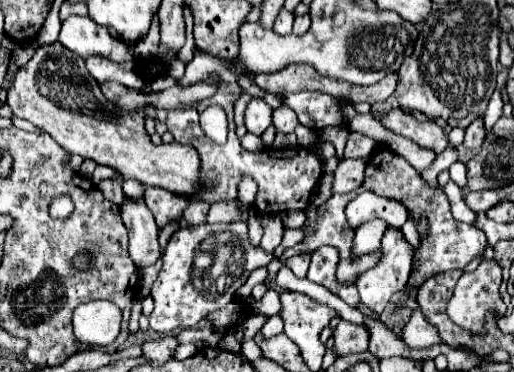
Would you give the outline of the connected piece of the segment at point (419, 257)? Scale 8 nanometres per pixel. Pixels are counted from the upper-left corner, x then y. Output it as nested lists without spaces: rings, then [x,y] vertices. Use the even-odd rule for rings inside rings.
[[[378,144],[376,150],[378,152],[372,156],[372,162],[376,162],[376,164],[368,166],[368,172],[366,172],[368,180],[364,180],[364,190],[376,190],[382,196],[404,200],[404,204],[408,206],[408,210],[412,214],[414,224],[418,224],[424,218],[424,220],[428,220],[428,226],[430,226],[430,232],[420,238],[420,246],[414,248],[414,264],[412,264],[412,274],[408,280],[406,294],[410,294],[412,290],[416,290],[416,286],[424,284],[428,278],[432,278],[440,272],[464,270],[478,254],[484,254],[484,250],[488,246],[486,234],[482,230],[474,228],[472,224],[458,222],[452,216],[450,200],[444,194],[442,186],[434,186],[434,188],[428,186],[424,182],[424,178],[420,176],[420,172],[416,172],[402,156],[398,156],[386,144]],[[378,162],[390,162],[390,168],[386,166],[386,170],[384,170],[384,168],[380,168],[382,164],[378,164]]]

